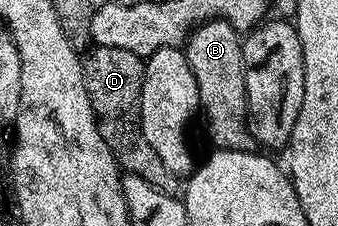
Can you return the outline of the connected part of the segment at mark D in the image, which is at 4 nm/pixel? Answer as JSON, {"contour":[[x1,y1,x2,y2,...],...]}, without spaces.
{"contour":[[98,45,88,50,84,58,85,86,91,99,93,116,97,119,97,130,103,135,103,143,111,147,117,164,125,173,139,175,147,179,157,189,165,193,176,194,179,189,179,178,167,171,163,159,155,155,155,147,147,143,141,130,141,92,143,91,144,60,135,55,135,51,123,51,123,47,103,47]]}

